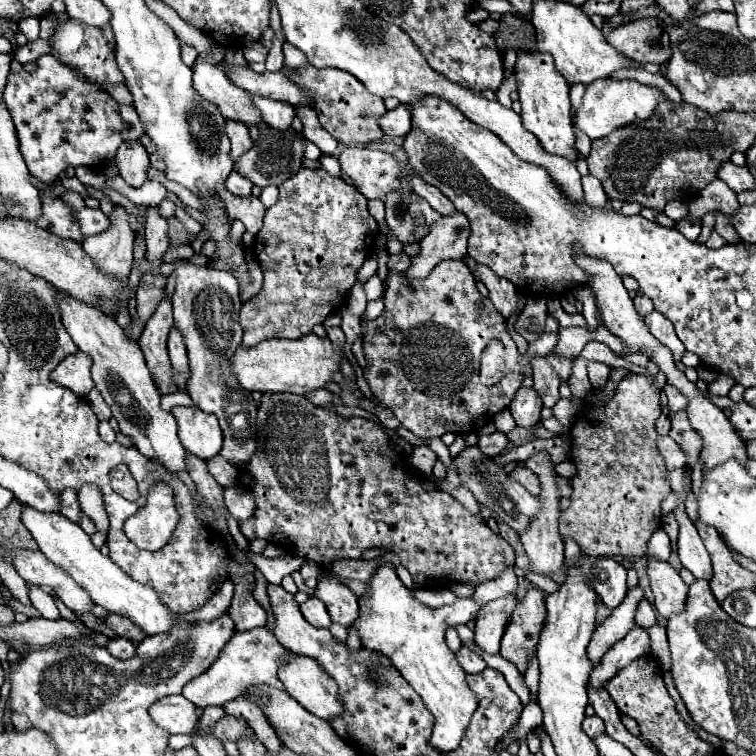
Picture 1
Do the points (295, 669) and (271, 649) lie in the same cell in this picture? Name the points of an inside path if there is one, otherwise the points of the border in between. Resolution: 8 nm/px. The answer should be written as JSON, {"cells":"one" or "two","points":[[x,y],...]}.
{"cells":"two","points":[[284,689],[284,685],[278,678],[277,673],[280,666],[294,656]]}

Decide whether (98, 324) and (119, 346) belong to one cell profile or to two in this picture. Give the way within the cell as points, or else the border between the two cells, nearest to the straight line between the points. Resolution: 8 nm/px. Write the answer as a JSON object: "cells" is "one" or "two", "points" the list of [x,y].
{"cells":"one","points":[[111,334]]}

